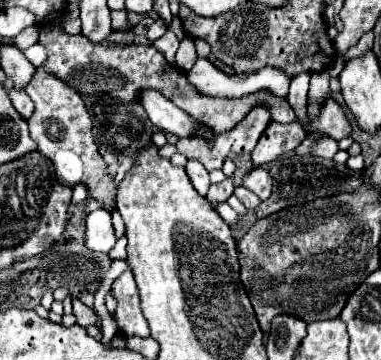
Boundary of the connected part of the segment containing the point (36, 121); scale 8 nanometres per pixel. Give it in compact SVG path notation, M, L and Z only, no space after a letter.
M42 67L36 69L34 79L30 79L30 83L24 87L24 91L36 105L32 117L28 119L30 137L38 143L38 151L52 161L58 183L62 183L66 187L84 183L90 197L96 201L102 201L102 209L106 209L108 213L116 211L114 175L108 173L108 165L102 159L102 155L98 153L98 147L94 143L92 121L86 111L84 99L72 87L62 83L56 75L42 71Z

